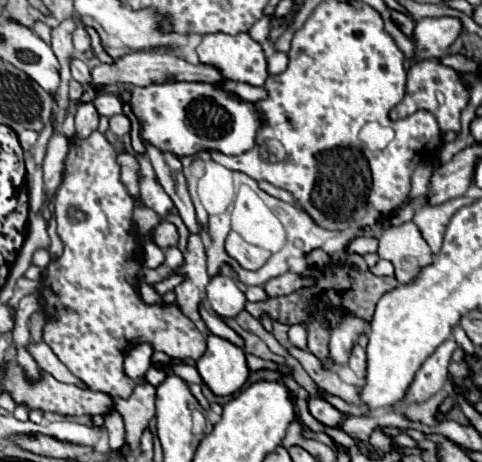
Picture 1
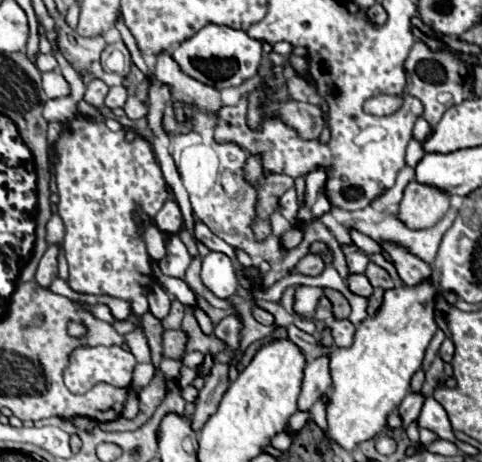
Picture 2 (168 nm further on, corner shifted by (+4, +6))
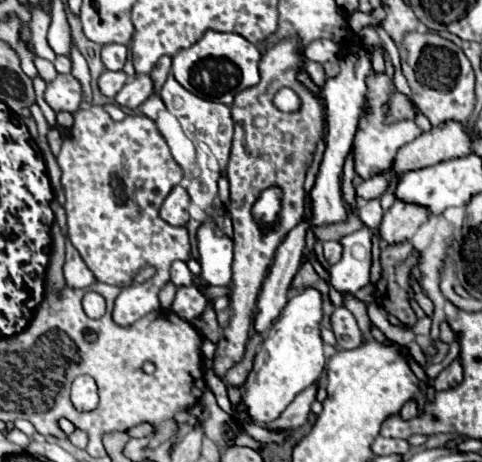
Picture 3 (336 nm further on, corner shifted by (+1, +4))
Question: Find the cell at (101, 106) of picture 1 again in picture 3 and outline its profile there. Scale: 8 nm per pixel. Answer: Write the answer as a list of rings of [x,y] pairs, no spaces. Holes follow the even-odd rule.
[[[146,74],[146,76],[136,76],[132,80],[128,80],[124,84],[124,88],[116,94],[116,102],[122,106],[122,108],[138,108],[144,100],[148,100],[150,96],[154,94],[154,82],[152,78]]]

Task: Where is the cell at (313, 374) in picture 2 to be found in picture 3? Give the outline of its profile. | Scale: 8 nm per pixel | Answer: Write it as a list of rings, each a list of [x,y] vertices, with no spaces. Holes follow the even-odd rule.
[[[312,384],[312,386],[306,388],[306,390],[302,390],[302,392],[286,406],[286,410],[284,410],[276,420],[272,420],[272,422],[268,422],[268,424],[262,424],[262,426],[268,428],[268,430],[278,430],[278,432],[300,428],[300,426],[306,424],[306,420],[308,420],[310,404],[312,404],[314,398],[316,398],[316,390],[318,390],[316,384]]]

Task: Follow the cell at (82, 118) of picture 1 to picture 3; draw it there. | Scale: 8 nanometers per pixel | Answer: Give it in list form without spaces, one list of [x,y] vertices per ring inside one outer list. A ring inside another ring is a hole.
[[[106,70],[106,72],[100,76],[98,86],[100,86],[100,90],[102,90],[104,96],[114,98],[114,96],[122,90],[122,86],[126,84],[126,80],[128,80],[126,72],[122,72],[122,70],[118,70],[118,72],[110,72],[110,70]]]

